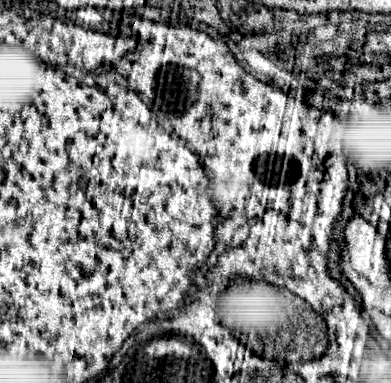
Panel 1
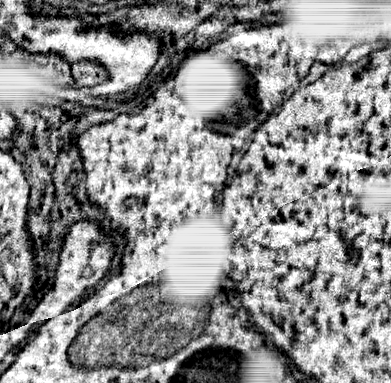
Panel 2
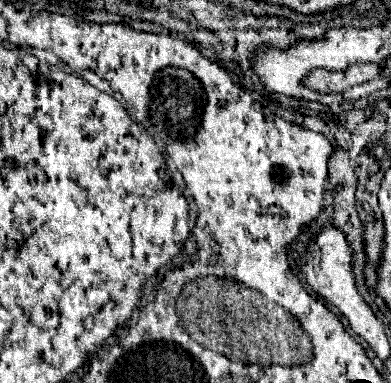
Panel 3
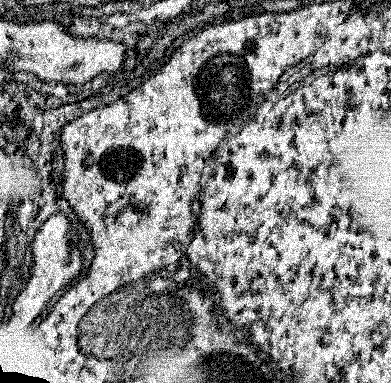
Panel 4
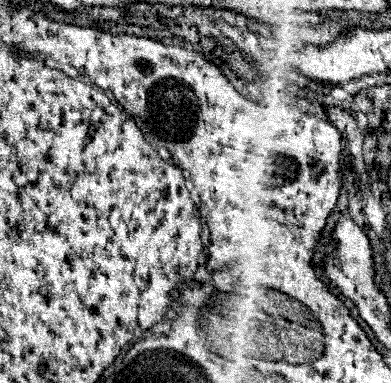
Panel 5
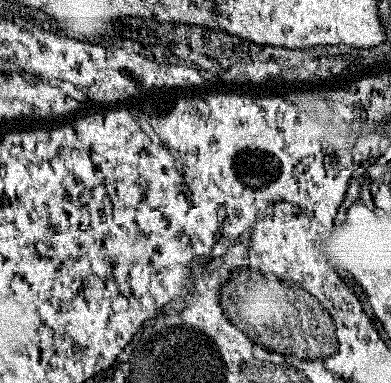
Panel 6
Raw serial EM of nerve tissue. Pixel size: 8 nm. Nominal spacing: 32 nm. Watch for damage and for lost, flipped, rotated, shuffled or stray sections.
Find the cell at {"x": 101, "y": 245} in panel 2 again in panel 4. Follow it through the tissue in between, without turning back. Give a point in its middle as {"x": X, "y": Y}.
{"x": 52, "y": 267}

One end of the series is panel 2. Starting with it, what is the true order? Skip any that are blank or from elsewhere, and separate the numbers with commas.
2, 3, 4, 5, 6, 1

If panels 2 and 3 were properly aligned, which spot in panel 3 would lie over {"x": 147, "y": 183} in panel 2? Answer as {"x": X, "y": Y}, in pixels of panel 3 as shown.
{"x": 258, "y": 189}

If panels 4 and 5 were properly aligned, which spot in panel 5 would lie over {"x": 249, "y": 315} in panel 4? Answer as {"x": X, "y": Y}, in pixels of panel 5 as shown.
{"x": 133, "y": 311}

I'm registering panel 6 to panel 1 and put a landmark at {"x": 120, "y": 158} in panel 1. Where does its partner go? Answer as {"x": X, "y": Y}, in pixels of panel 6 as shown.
{"x": 99, "y": 154}

